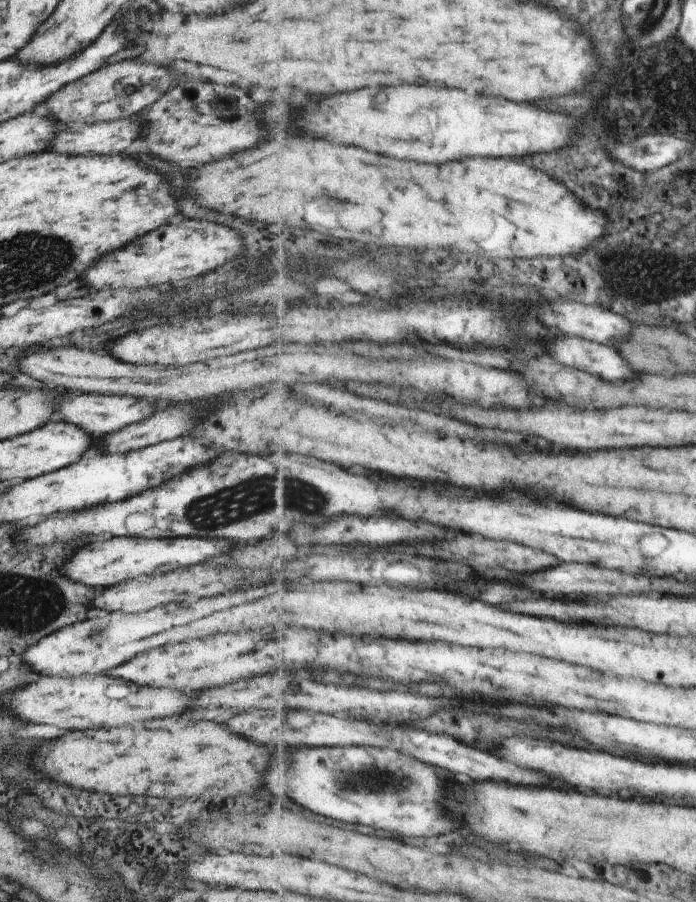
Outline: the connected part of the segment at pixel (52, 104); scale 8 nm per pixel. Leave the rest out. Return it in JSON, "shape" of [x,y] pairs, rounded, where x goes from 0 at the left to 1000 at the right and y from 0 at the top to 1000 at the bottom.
{"shape":[[[178,67],[158,73],[148,72],[105,91],[92,93],[85,100],[66,106],[62,115],[68,120],[68,127],[88,140],[187,132],[221,114],[237,102],[240,93],[243,80],[234,73]]]}

